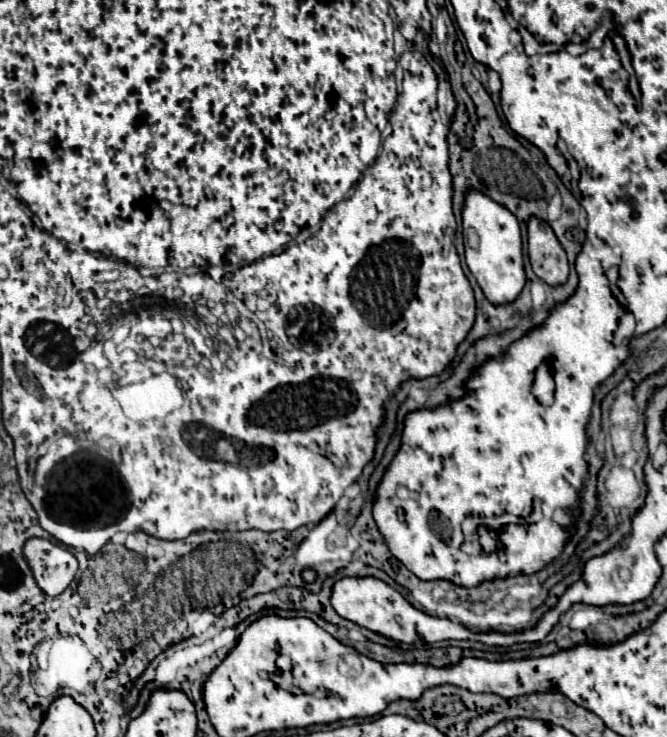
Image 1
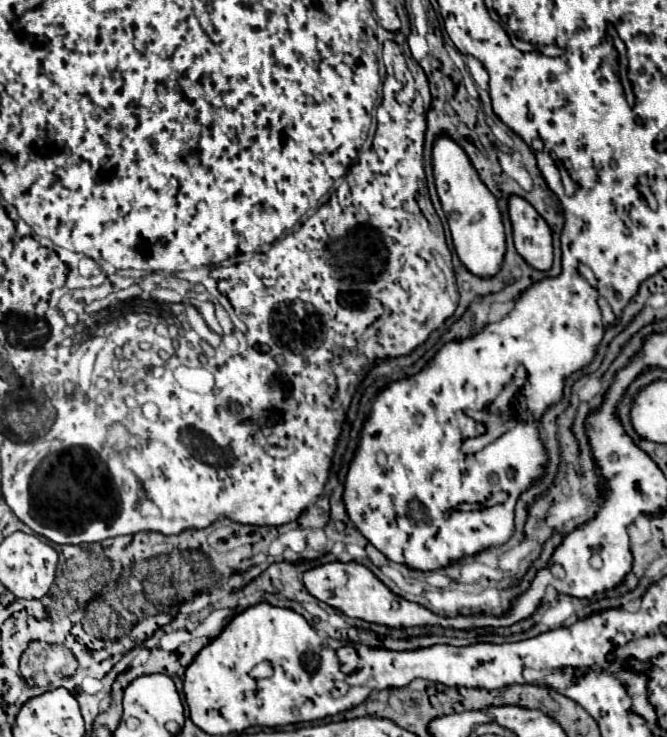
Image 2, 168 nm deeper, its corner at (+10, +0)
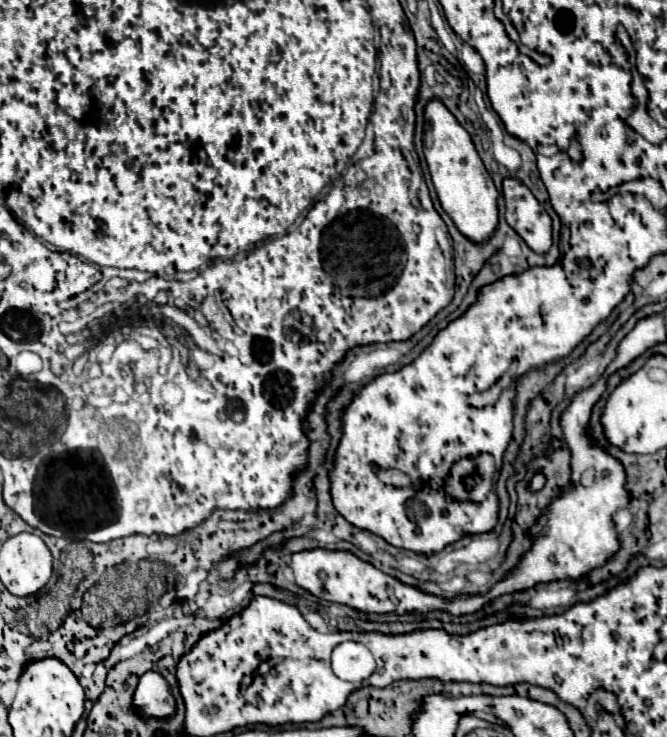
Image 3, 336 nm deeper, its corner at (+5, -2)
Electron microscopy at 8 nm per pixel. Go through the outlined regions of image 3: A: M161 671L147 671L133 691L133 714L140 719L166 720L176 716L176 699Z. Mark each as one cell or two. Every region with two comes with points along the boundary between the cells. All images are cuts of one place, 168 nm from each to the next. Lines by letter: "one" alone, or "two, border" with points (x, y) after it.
A: one

